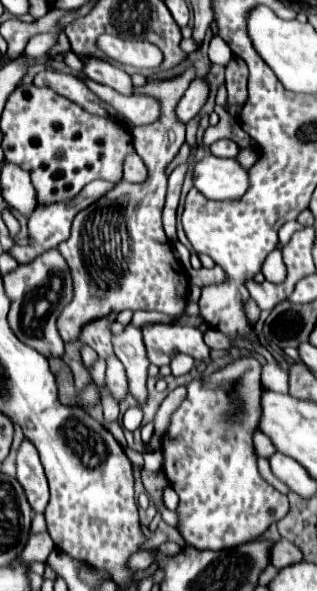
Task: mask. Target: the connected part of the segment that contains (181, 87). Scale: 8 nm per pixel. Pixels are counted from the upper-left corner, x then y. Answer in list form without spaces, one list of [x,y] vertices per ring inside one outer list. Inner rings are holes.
[[[186,69],[184,75],[176,79],[148,81],[142,89],[134,87],[134,93],[148,93],[158,97],[164,105],[164,113],[156,123],[140,129],[134,127],[132,131],[134,147],[140,147],[140,157],[148,169],[148,177],[144,183],[118,181],[112,191],[96,199],[88,209],[74,217],[68,241],[62,241],[56,247],[68,263],[74,283],[72,301],[62,309],[56,321],[58,333],[64,341],[78,339],[84,323],[114,311],[120,313],[124,309],[142,309],[160,311],[166,315],[180,315],[184,311],[184,287],[188,293],[188,277],[162,229],[160,213],[164,207],[168,181],[166,165],[178,155],[184,143],[184,125],[176,121],[172,109],[192,79],[194,69]],[[82,245],[88,245],[88,253]]]

